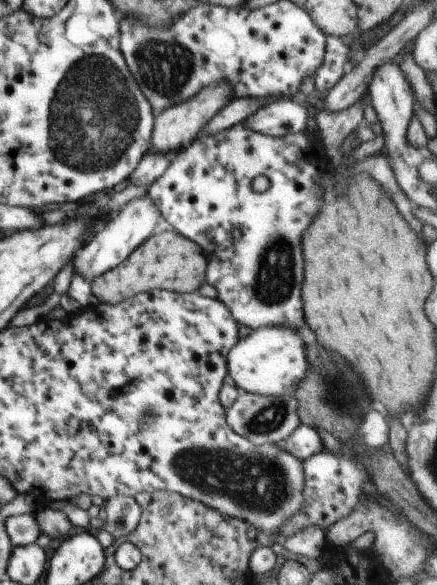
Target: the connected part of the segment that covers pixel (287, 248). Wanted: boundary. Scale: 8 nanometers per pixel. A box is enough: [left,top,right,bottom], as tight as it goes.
[148,122,331,331]

